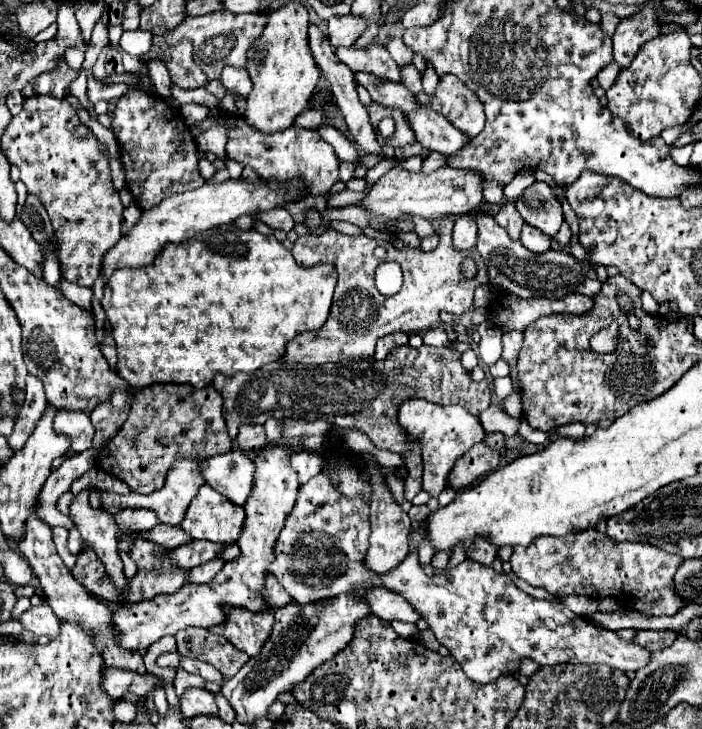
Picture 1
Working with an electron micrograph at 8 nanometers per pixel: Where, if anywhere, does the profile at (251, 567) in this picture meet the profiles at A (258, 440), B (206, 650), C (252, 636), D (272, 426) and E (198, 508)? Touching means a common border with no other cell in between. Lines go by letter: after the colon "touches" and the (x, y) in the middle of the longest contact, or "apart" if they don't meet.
A: touches (259, 450)
B: touches (193, 627)
C: touches (240, 608)
D: touches (275, 444)
E: touches (243, 525)

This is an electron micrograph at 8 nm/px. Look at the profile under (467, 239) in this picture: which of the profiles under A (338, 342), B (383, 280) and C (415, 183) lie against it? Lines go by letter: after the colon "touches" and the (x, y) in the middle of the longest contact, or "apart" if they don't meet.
A: touches (452, 243)
B: apart
C: touches (461, 216)

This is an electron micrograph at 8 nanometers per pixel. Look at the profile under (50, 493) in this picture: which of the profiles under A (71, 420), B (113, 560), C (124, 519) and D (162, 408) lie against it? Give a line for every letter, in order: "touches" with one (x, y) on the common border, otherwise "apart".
A: touches (92, 439)
B: touches (72, 520)
C: apart
D: touches (131, 404)

